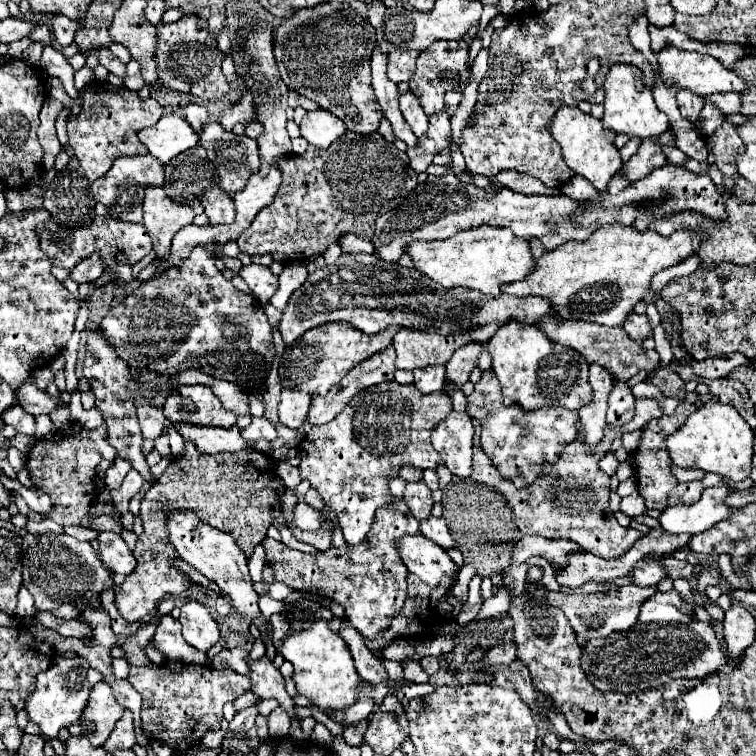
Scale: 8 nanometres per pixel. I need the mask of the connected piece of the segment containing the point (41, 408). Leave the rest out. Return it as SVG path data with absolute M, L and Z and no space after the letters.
M27 379L15 389L15 399L17 399L17 405L23 407L31 415L39 415L39 413L49 415L53 409L63 405L61 401L51 397L47 391L39 389L33 379Z

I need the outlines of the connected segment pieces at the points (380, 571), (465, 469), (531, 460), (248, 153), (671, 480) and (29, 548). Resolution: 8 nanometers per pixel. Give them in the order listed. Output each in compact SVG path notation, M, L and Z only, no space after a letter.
M397 499L377 509L371 531L367 533L365 541L355 547L327 549L311 555L289 549L285 543L269 537L263 541L263 545L269 561L273 561L277 581L283 581L295 591L333 599L345 609L347 621L363 637L375 637L377 633L381 633L381 629L389 627L391 619L399 615L405 603L407 571L397 555L397 537L403 537L407 533L421 533L419 521L409 513L409 507L401 499Z
M451 411L445 421L433 431L433 447L441 455L445 467L465 479L471 475L471 447L473 447L473 425L467 413Z
M485 371L479 383L475 383L475 391L467 397L467 413L481 423L481 449L515 487L533 485L543 469L543 461L557 461L557 453L573 441L579 425L579 413L569 409L547 407L539 411L523 411L517 405L505 407L493 371Z
M211 121L203 127L201 131L201 139L199 139L199 145L205 147L207 151L207 159L215 165L217 169L217 175L219 175L219 187L221 191L225 193L237 193L245 187L245 183L249 181L249 177L253 173L259 171L261 167L261 161L259 161L259 149L257 149L257 141L255 139L249 139L245 135L235 135L235 133L229 133L225 129L221 129L221 125L217 121Z
M681 403L673 415L663 415L661 419L651 421L643 429L641 443L639 443L639 449L635 451L633 459L637 465L637 483L639 483L637 489L639 489L639 495L643 497L647 509L663 511L667 507L667 495L677 485L677 479L671 475L671 461L669 461L669 453L665 453L665 439L685 423L685 417L689 417L689 413L693 413L693 409L697 409L693 403Z
M65 533L23 535L23 583L35 599L37 611L49 611L61 619L81 619L83 605L101 605L101 593L113 587L111 573L101 565L91 543L77 541Z

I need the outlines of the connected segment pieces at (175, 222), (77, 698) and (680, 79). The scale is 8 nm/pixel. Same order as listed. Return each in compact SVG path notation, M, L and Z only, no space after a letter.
M147 187L143 197L143 225L147 227L157 259L165 259L171 249L173 235L193 223L195 207L181 205L167 197L163 187Z
M55 657L53 665L35 677L35 691L27 697L23 709L29 715L29 721L37 723L41 733L55 739L59 729L69 727L77 717L81 717L85 709L85 701L89 697L89 689L101 681L101 673L89 667L89 663L83 657L75 659L65 659L65 657Z
M663 47L657 55L661 79L667 87L679 87L679 89L689 89L695 95L711 95L711 93L723 93L723 91L743 91L745 81L737 77L733 71L725 69L721 61L717 61L711 55L701 55L693 51L681 51L677 47Z

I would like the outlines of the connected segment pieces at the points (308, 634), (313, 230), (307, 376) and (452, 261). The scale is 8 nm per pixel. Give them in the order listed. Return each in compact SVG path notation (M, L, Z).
M315 621L309 629L287 635L281 645L285 661L293 663L293 681L299 695L311 699L321 709L343 709L357 699L357 685L363 683L357 677L353 657L345 641L329 629L327 621Z
M347 131L341 135L329 149L319 149L309 145L303 155L291 155L277 163L281 171L281 185L273 205L265 207L255 221L245 229L237 239L237 245L243 253L269 253L275 261L287 263L295 259L309 259L313 255L323 255L329 243L335 243L345 233L355 233L357 237L371 239L375 219L391 209L395 209L411 189L417 185L417 173L409 165L407 153L399 151L393 143L385 141L379 133L359 135Z
M325 323L305 331L291 347L285 349L279 365L283 387L299 389L305 393L327 393L337 385L355 365L371 359L375 353L387 349L393 343L393 335L399 331L397 325L387 327L377 335L367 335L355 329L351 323Z
M477 227L457 233L449 239L435 239L435 241L413 241L405 247L405 253L411 257L415 269L423 275L431 277L439 285L451 287L467 287L477 289L485 295L495 295L499 285L521 281L525 275L533 271L533 255L529 243L513 237L509 229L497 227Z

